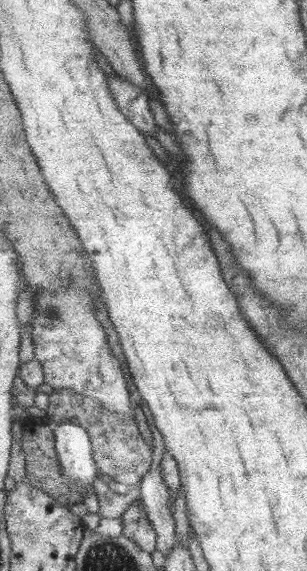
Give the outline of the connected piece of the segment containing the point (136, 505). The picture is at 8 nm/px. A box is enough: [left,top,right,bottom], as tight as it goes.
[120,499,158,554]

